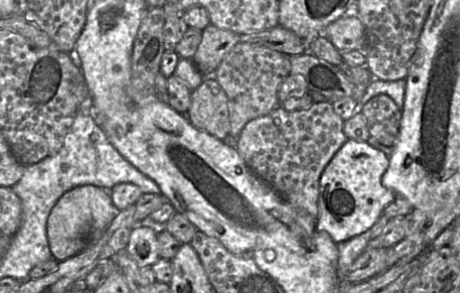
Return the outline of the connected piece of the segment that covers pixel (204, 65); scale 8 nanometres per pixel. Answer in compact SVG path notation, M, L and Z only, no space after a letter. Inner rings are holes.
M209 24L202 31L201 42L191 60L205 77L212 76L224 56L239 42L239 34Z

